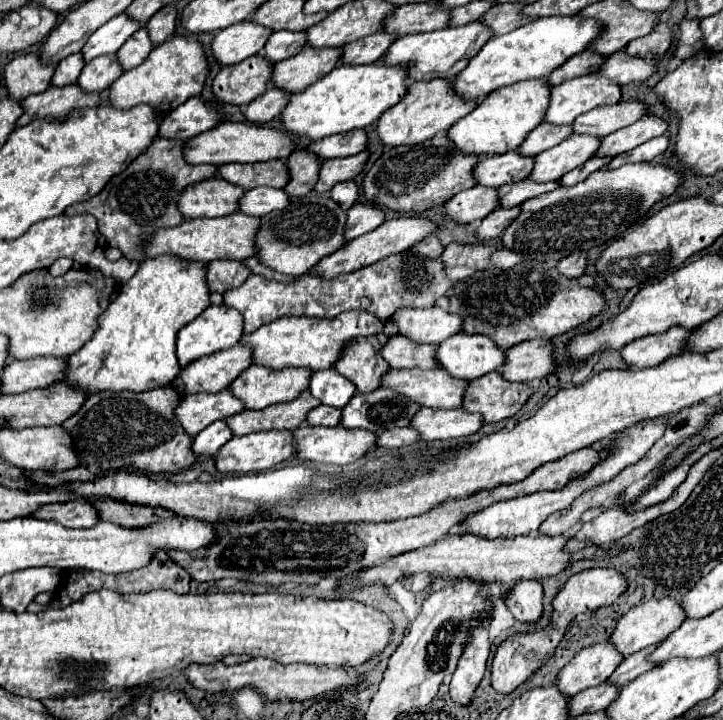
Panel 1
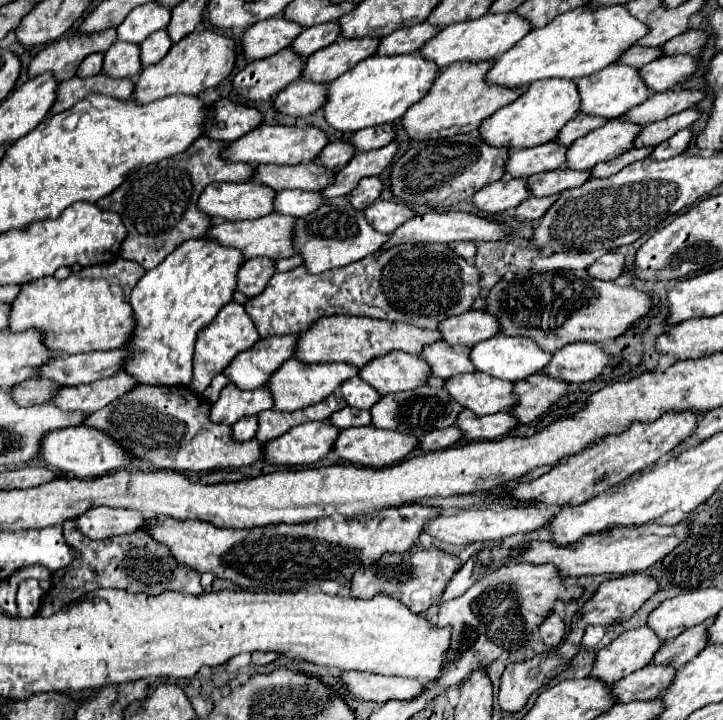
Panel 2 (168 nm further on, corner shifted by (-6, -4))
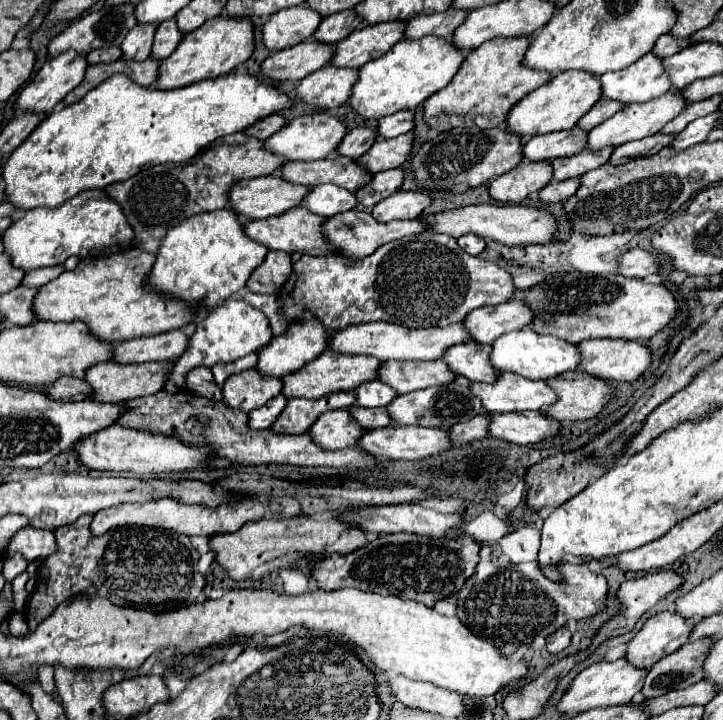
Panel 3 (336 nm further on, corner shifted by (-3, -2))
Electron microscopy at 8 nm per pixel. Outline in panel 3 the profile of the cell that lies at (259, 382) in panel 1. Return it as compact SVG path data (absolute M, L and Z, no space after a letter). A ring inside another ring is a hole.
M327 350L321 356L317 356L315 360L311 360L309 364L305 364L301 370L283 376L283 394L287 398L317 400L317 398L321 398L325 394L331 394L331 392L355 390L363 382L377 380L379 366L381 366L381 362L373 356L347 356L347 354L341 354L341 352Z

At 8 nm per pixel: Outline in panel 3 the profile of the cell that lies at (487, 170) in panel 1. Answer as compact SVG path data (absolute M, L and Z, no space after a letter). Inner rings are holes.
M581 128L565 130L565 132L549 132L543 136L535 136L523 146L523 154L531 160L551 160L569 154L577 154L587 146L587 134Z

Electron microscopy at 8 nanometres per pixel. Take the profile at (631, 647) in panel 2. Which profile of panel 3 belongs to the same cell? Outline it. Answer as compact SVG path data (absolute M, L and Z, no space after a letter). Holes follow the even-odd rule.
M659 612L651 616L627 644L625 658L639 668L651 668L655 662L687 644L693 626L693 620L677 612Z

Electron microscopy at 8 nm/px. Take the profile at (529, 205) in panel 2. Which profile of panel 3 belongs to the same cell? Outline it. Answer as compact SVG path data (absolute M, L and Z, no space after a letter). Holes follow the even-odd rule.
M569 178L569 180L565 180L565 182L549 182L541 192L539 192L539 198L543 200L543 202L565 202L565 200L569 200L575 192L577 192L577 188L579 188L581 184L579 184L579 178L575 180L575 178Z

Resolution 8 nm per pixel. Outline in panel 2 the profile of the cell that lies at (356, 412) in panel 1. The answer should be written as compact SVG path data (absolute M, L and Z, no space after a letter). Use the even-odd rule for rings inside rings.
M430 376L428 382L420 388L414 390L404 390L404 392L394 392L386 394L380 398L380 404L370 410L372 414L372 426L374 428L384 428L384 430L398 430L398 432L408 432L414 436L424 436L426 432L438 430L438 428L448 428L454 424L456 416L464 408L454 402L442 388L442 380Z

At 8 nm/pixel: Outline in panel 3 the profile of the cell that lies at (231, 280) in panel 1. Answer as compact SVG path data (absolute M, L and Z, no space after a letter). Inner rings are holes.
M269 252L265 262L251 274L247 288L257 294L277 294L291 274L293 262L287 252Z

